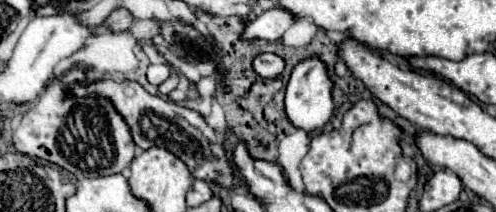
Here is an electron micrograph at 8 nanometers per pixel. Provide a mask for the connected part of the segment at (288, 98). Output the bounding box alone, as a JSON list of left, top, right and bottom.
[285,58,333,130]

